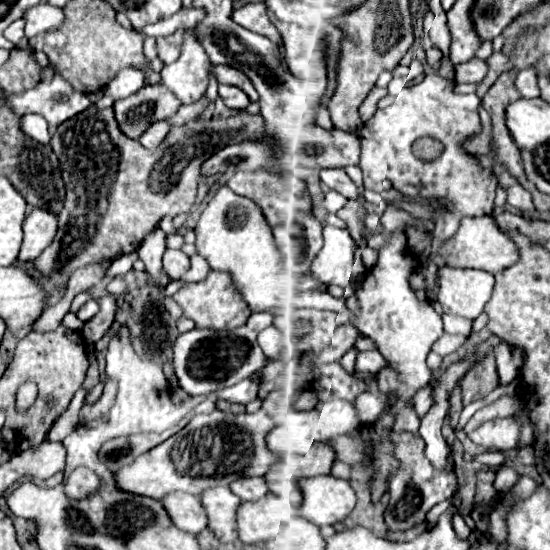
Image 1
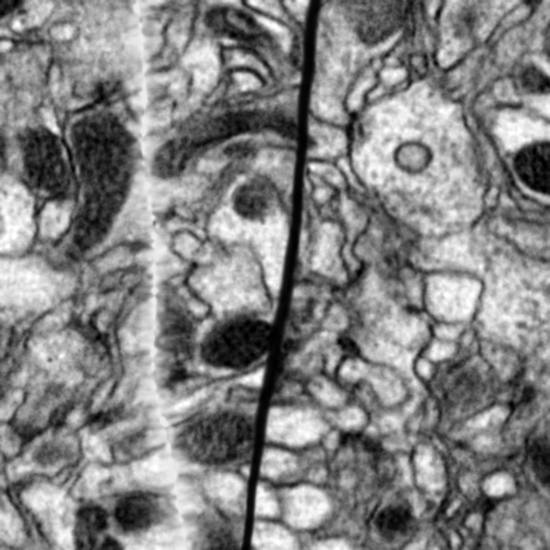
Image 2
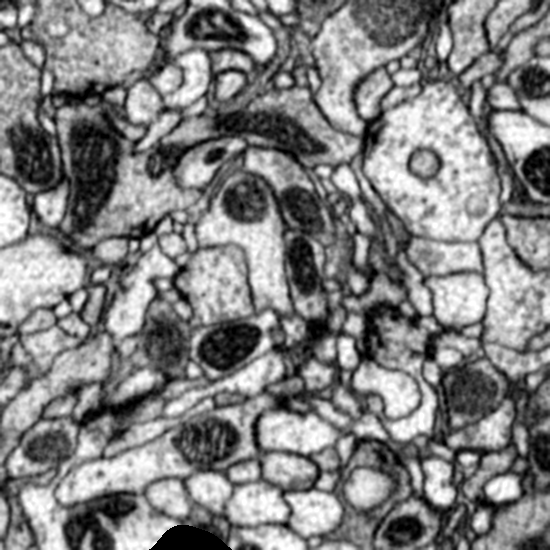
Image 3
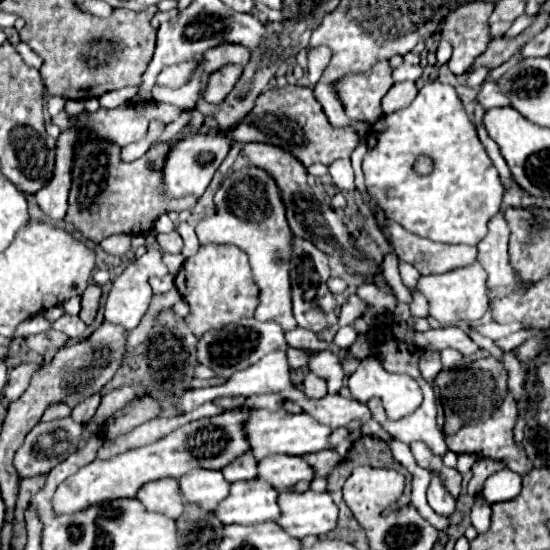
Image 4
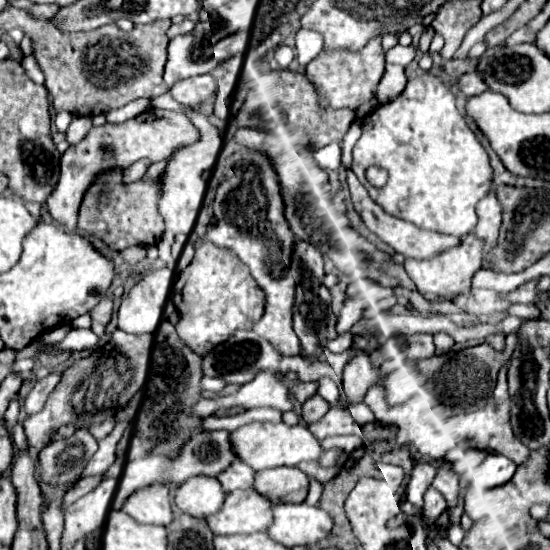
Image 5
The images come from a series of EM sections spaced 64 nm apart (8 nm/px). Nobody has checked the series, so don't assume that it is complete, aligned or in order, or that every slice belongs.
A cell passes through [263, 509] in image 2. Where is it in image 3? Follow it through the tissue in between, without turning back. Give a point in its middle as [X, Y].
[258, 502]

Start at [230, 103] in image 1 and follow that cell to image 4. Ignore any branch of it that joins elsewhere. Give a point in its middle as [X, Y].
[220, 82]

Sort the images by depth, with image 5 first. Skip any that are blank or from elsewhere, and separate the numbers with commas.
5, 4, 3, 2, 1

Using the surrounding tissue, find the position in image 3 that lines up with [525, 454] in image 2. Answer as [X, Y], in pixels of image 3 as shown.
[529, 459]

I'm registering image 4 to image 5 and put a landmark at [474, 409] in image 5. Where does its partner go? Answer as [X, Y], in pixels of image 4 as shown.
[482, 422]

